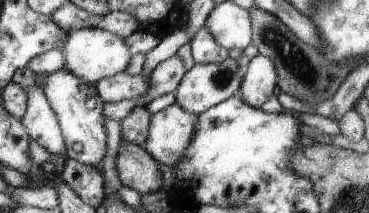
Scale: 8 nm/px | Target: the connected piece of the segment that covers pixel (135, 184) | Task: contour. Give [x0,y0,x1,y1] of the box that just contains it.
[116,141,162,195]

